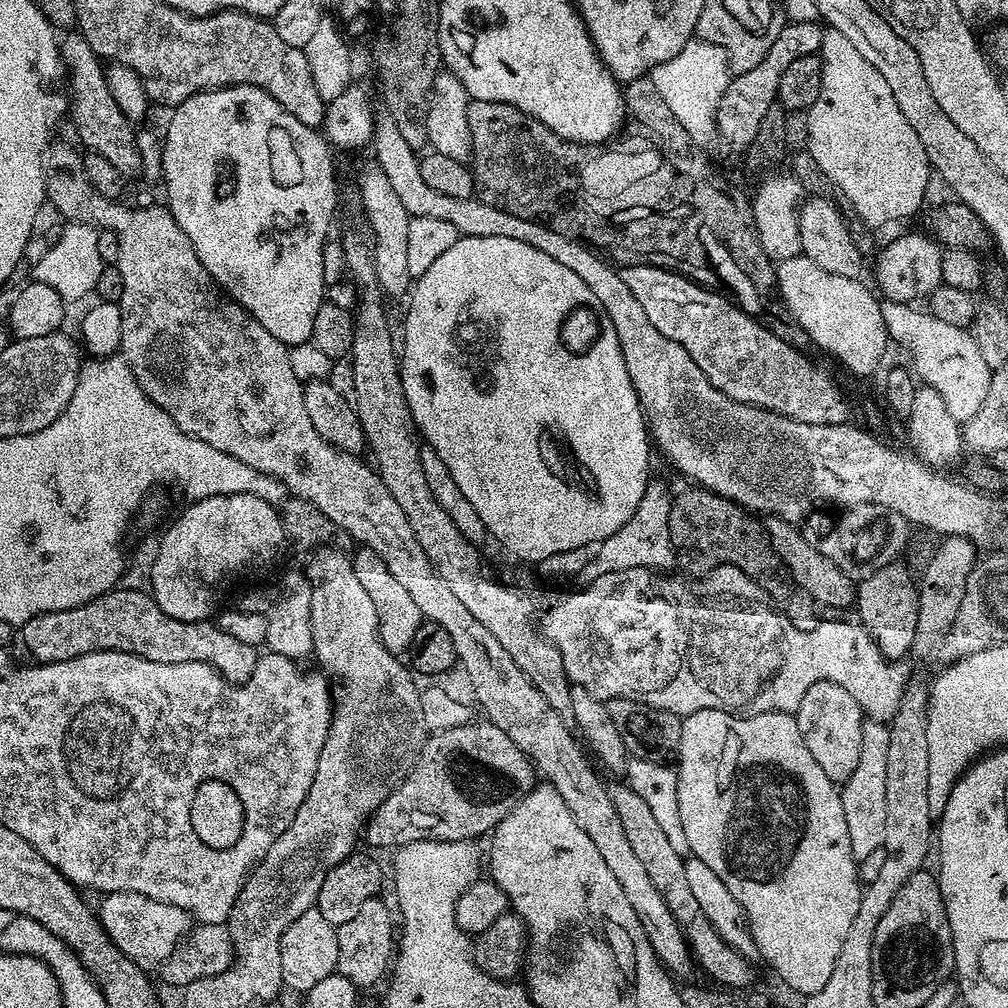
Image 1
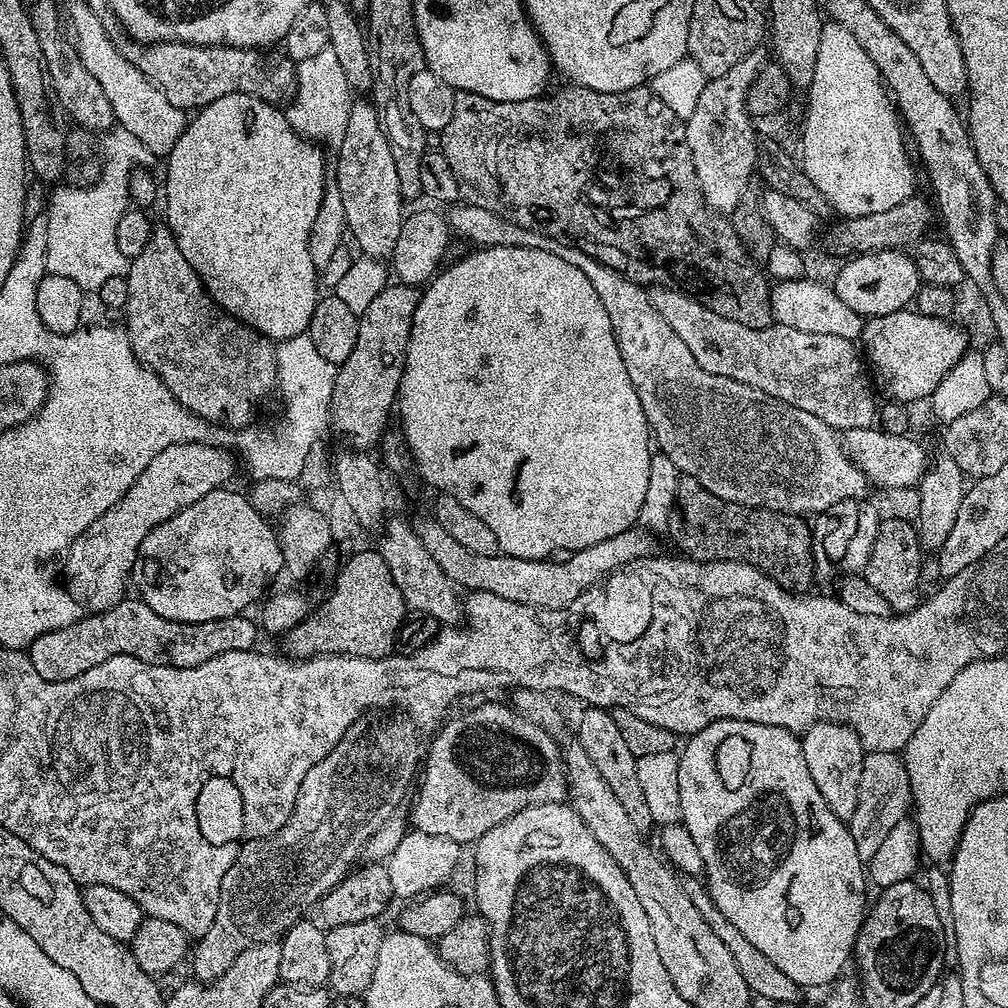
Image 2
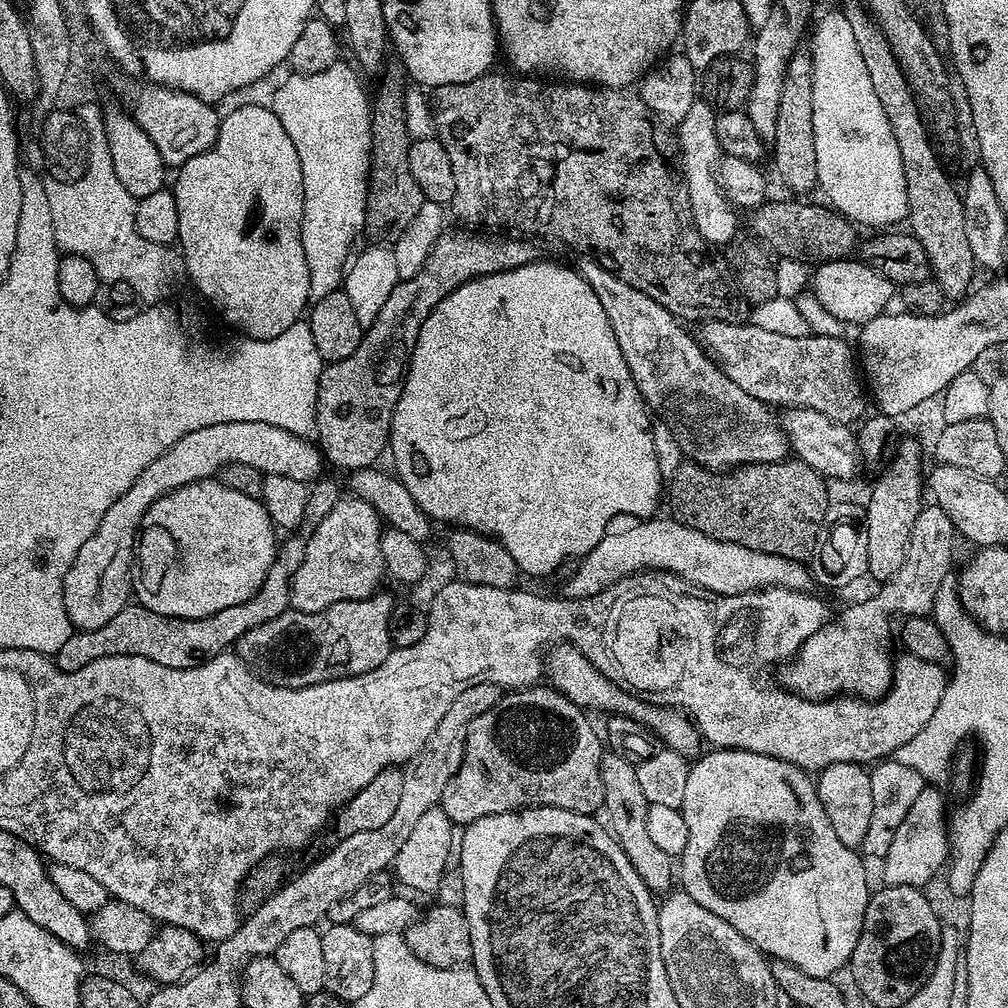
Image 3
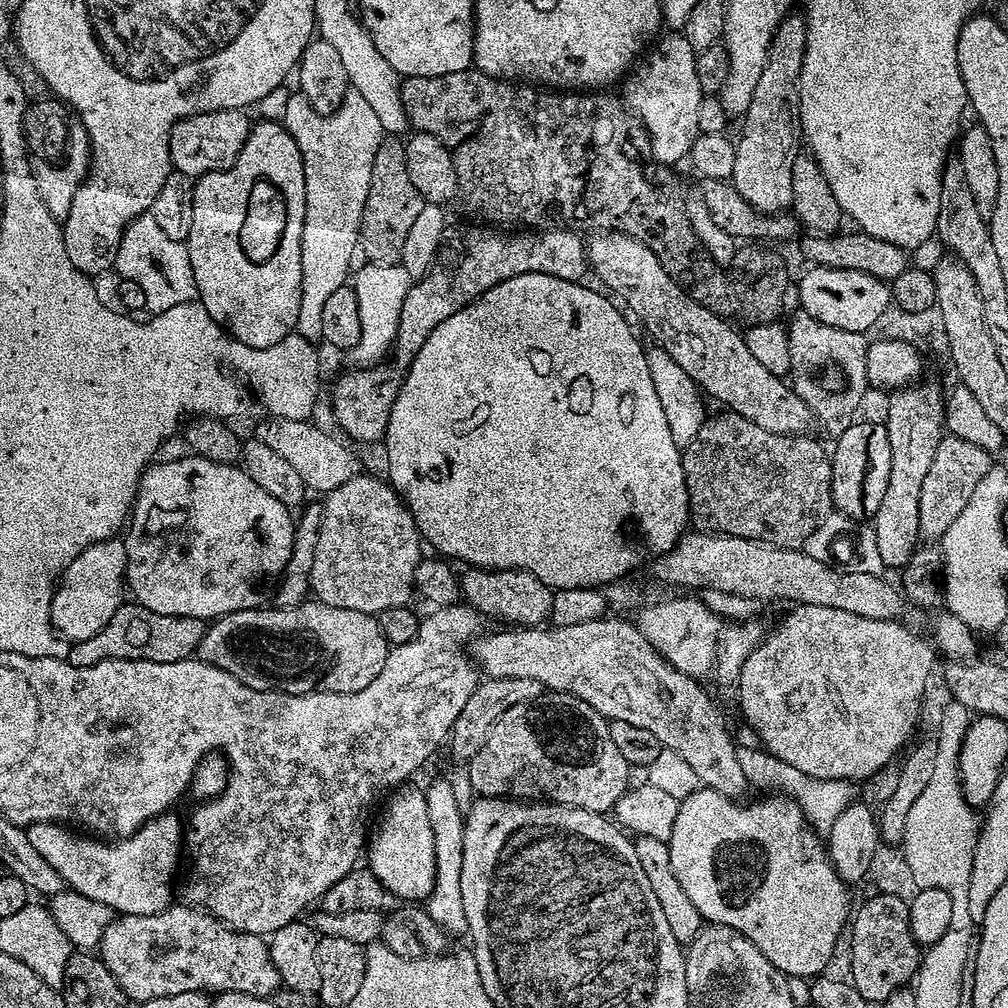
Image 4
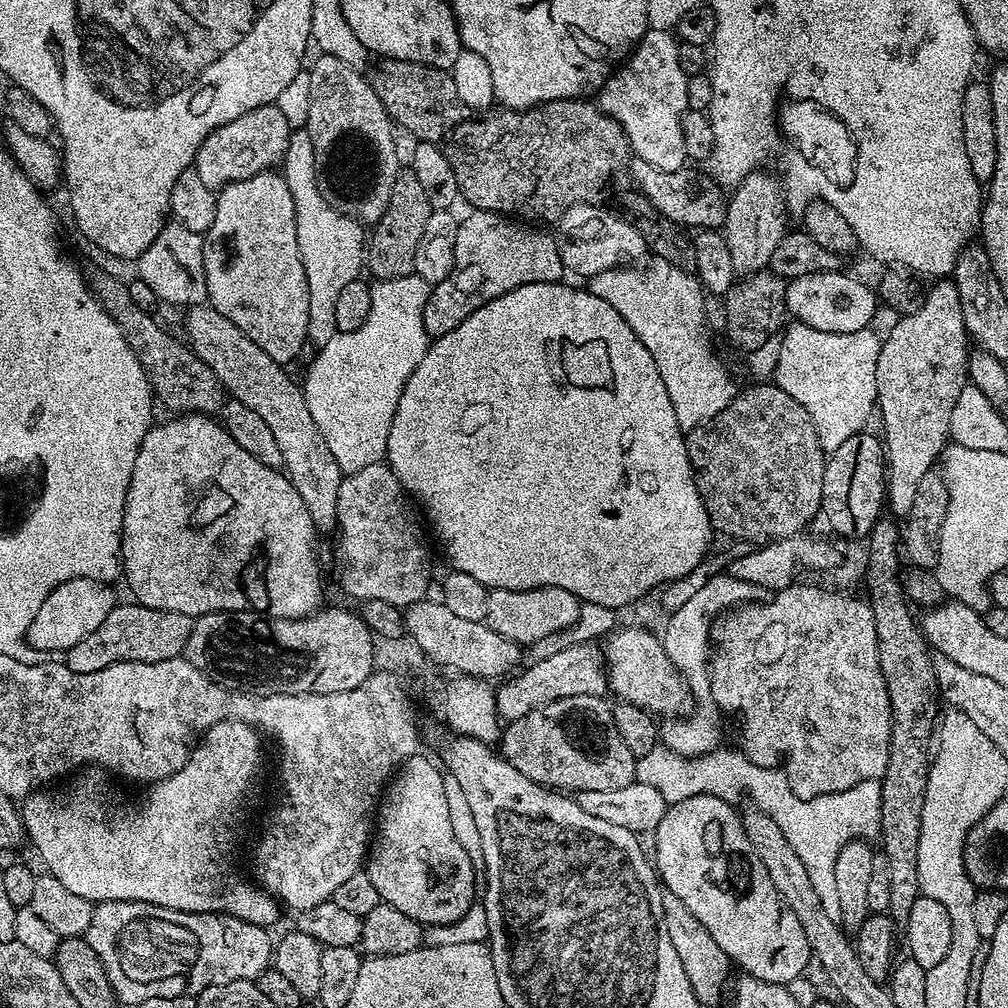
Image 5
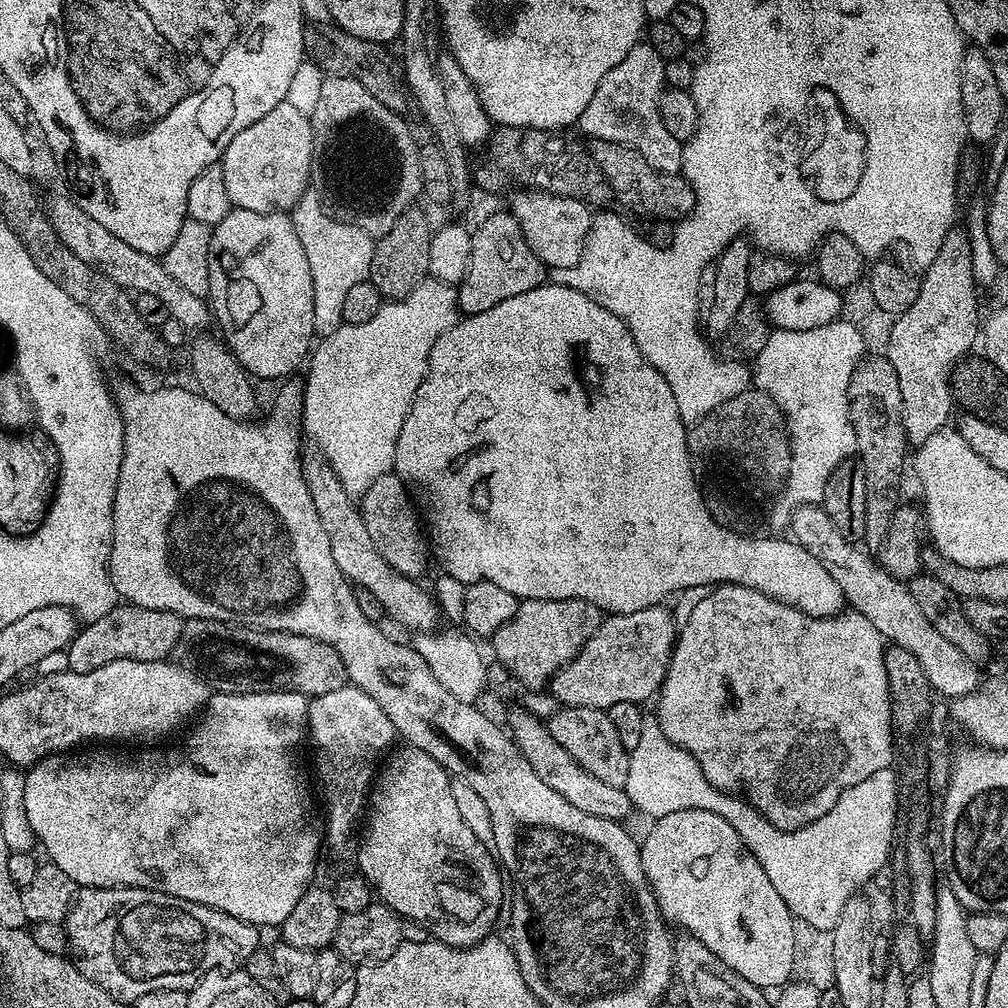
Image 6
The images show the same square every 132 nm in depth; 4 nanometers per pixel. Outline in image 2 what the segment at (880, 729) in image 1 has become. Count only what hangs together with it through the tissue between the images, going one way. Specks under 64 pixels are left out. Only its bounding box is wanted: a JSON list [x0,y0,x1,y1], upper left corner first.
[847,752,911,862]

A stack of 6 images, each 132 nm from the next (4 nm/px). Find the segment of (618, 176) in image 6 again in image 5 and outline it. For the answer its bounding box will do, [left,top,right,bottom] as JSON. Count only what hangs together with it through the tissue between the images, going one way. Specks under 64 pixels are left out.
[630,159,728,230]

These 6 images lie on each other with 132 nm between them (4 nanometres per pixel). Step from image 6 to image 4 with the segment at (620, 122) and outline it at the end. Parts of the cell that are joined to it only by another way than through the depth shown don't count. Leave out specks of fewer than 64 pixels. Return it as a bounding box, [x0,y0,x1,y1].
[622,34,705,166]

